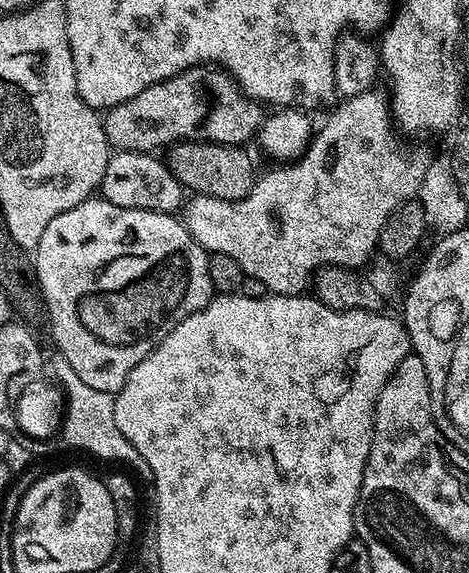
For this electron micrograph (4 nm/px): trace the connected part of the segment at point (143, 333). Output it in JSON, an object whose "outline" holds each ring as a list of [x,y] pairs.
{"outline":[[[92,196],[87,201],[53,216],[49,220],[49,228],[45,228],[45,233],[41,235],[41,240],[34,248],[33,263],[35,266],[35,275],[39,281],[39,287],[43,294],[43,305],[45,307],[46,317],[51,317],[51,334],[55,337],[54,349],[69,360],[69,368],[89,384],[89,388],[97,388],[97,392],[105,392],[109,395],[116,395],[119,389],[125,384],[129,372],[153,352],[153,348],[162,338],[169,336],[185,316],[193,316],[205,304],[209,304],[213,297],[211,281],[209,280],[209,264],[207,263],[208,251],[193,240],[193,236],[184,228],[182,221],[174,213],[162,214],[152,210],[134,210],[133,208],[117,208],[117,204],[109,204],[101,196]]]}

